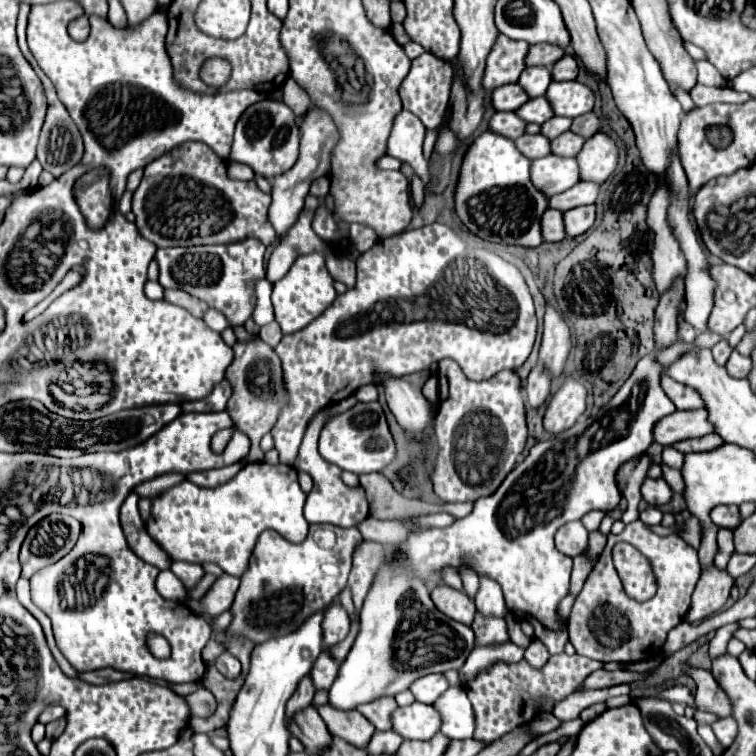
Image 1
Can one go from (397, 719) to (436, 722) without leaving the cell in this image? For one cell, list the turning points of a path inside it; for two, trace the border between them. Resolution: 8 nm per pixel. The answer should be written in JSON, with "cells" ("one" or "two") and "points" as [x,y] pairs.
{"cells":"one","points":[[417,722]]}

